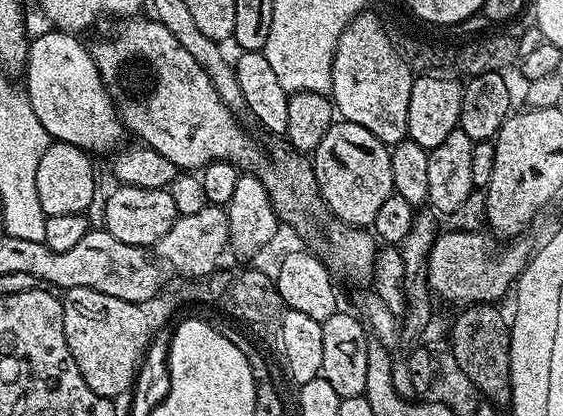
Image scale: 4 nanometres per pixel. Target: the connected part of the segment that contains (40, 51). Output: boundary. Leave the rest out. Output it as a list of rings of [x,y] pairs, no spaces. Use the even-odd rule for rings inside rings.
[[[48,31],[29,40],[23,88],[31,109],[53,140],[74,144],[90,154],[112,153],[122,143],[123,125],[117,117],[117,107],[99,78],[92,51],[86,45],[84,48],[74,33]]]

